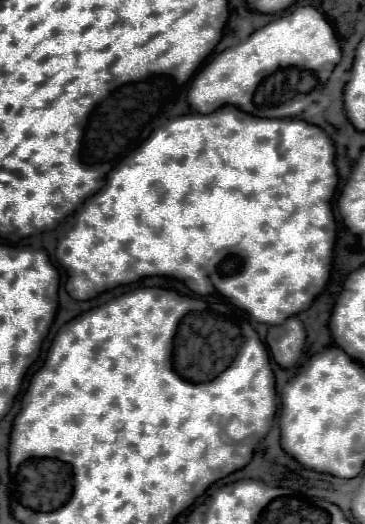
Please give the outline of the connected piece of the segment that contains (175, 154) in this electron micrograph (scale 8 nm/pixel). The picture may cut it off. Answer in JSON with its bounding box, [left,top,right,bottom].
[55,105,337,325]

